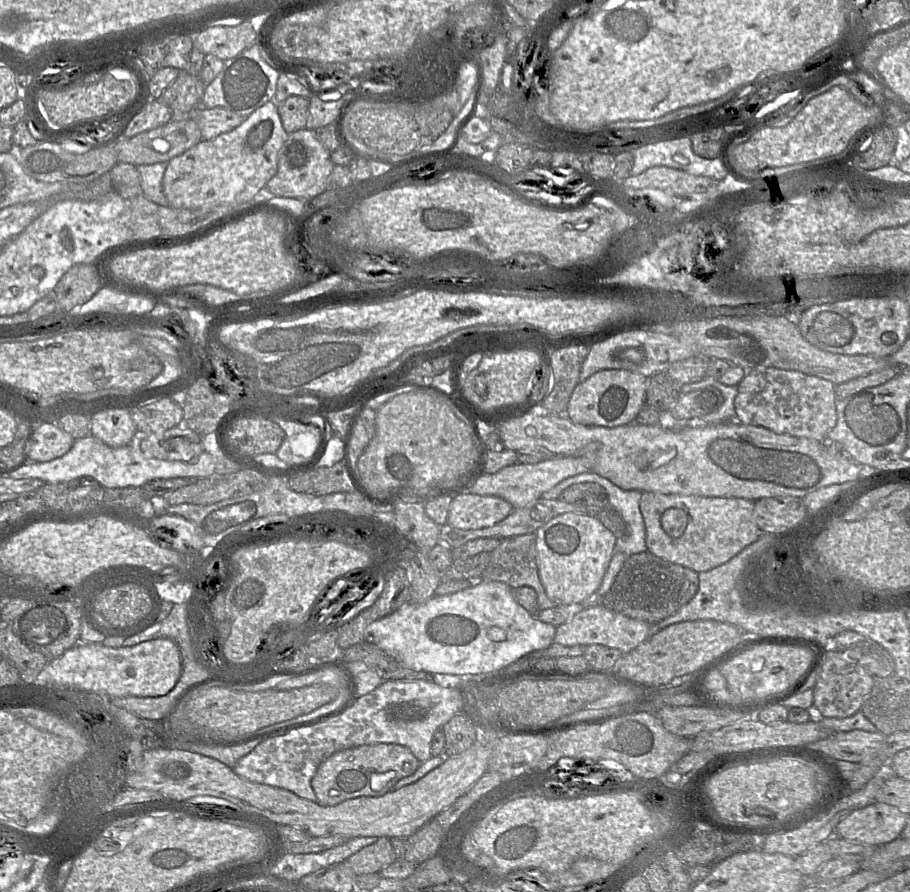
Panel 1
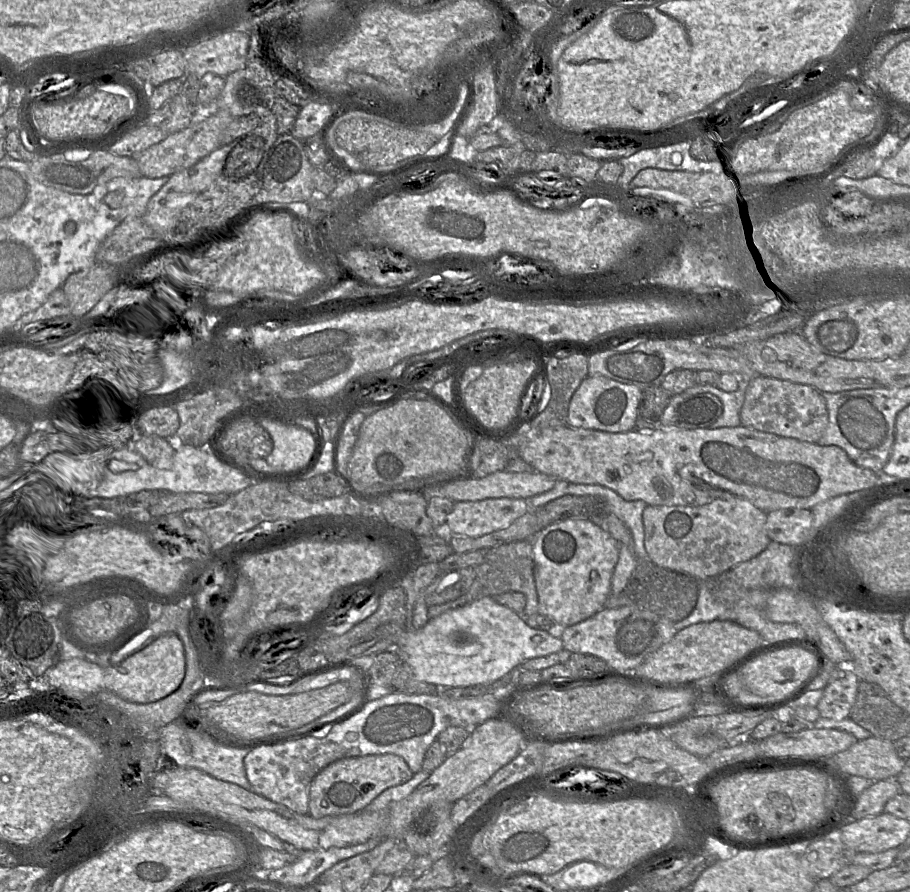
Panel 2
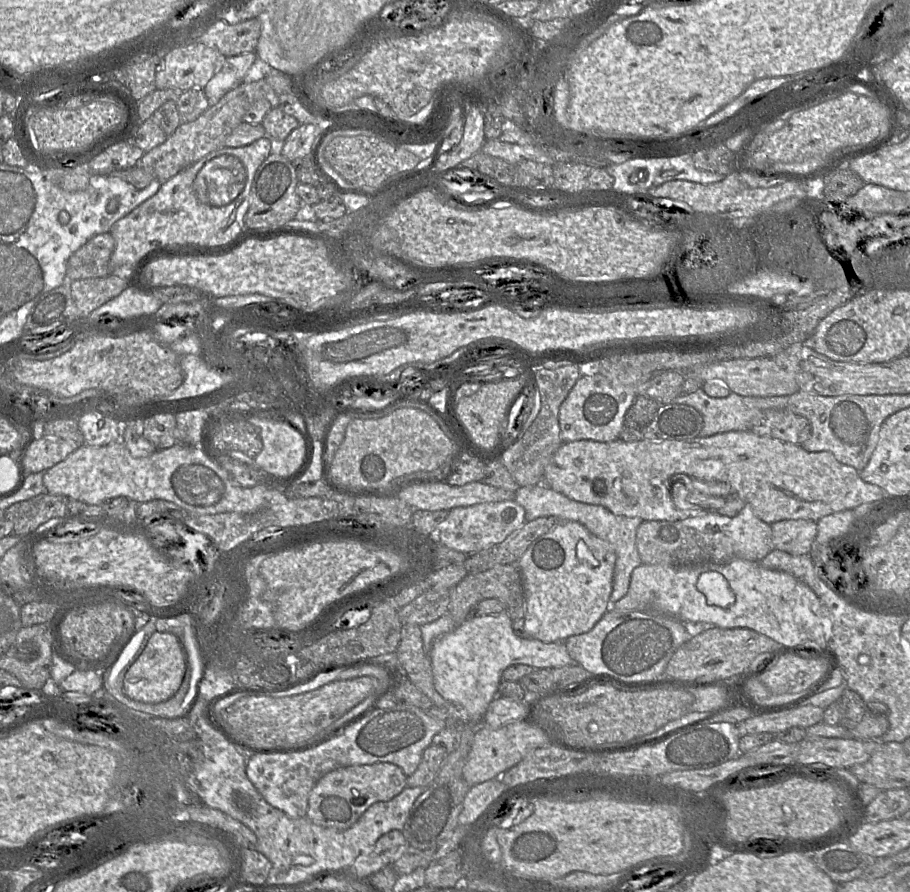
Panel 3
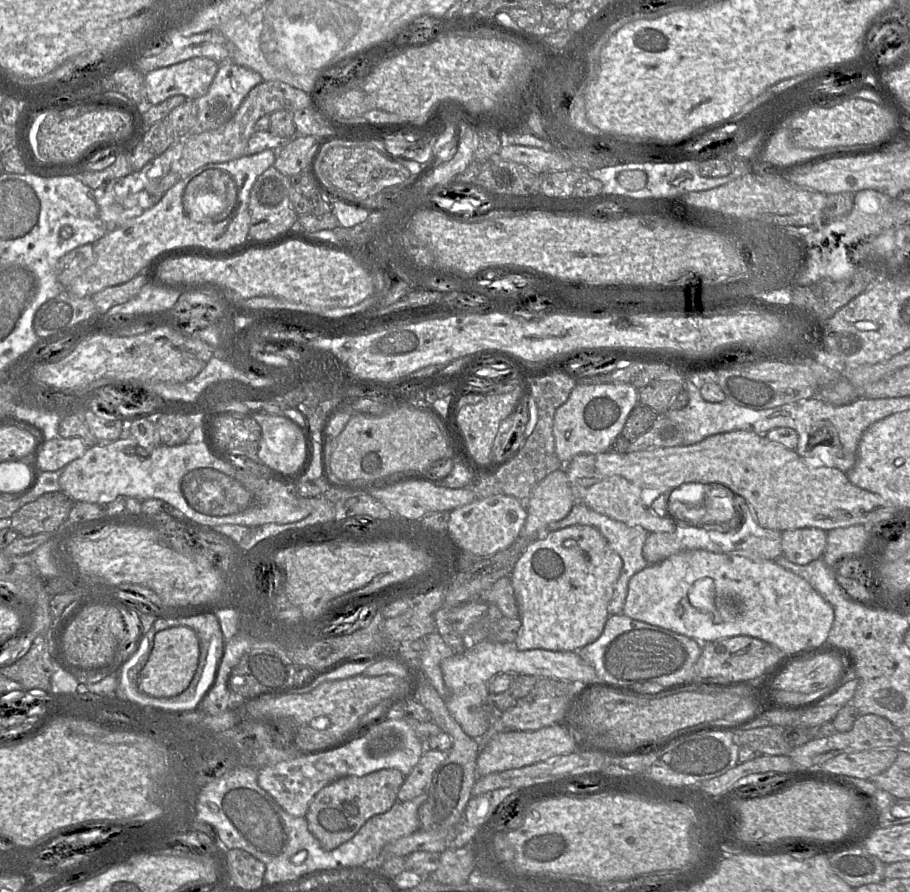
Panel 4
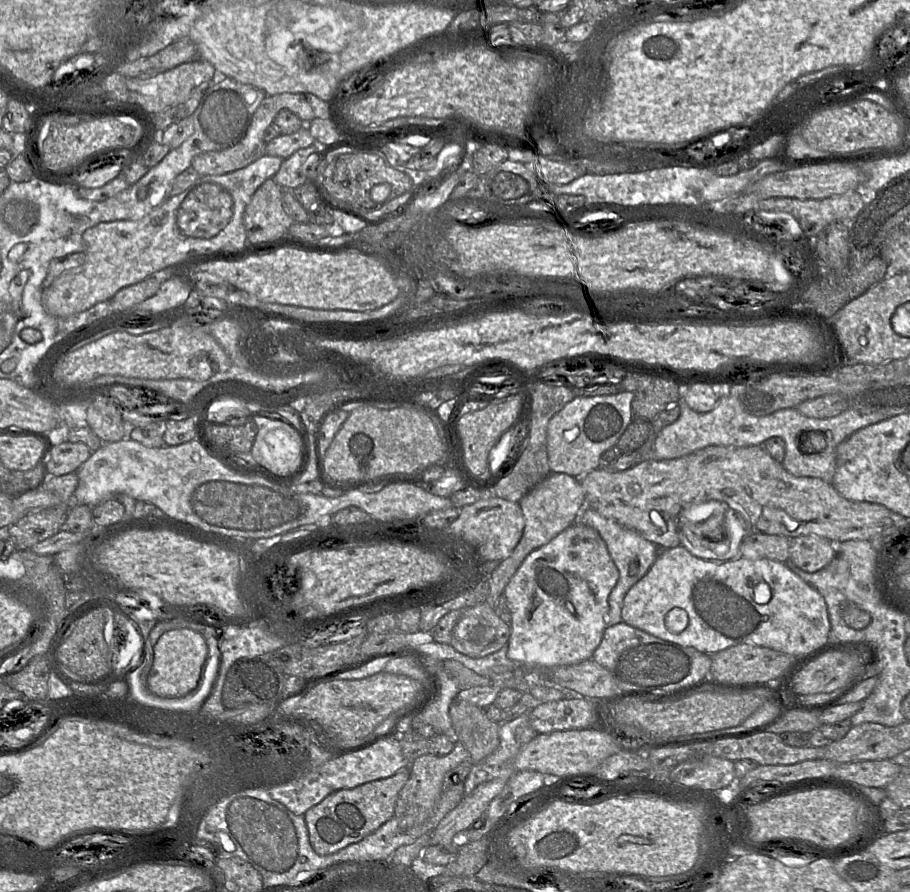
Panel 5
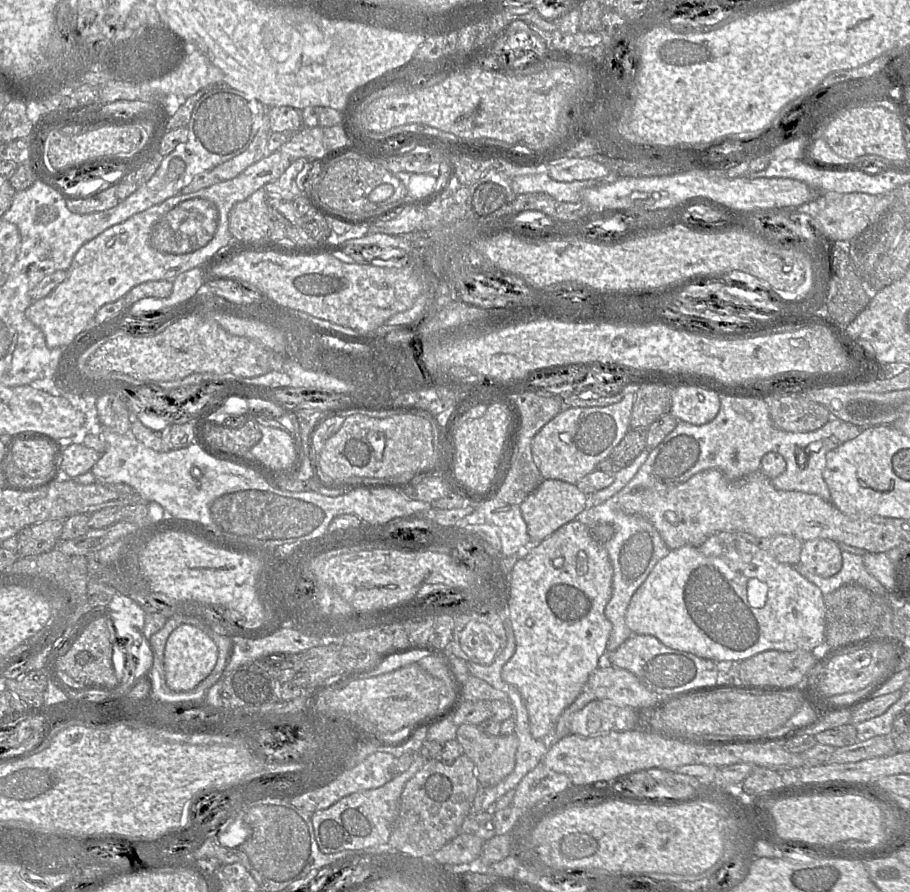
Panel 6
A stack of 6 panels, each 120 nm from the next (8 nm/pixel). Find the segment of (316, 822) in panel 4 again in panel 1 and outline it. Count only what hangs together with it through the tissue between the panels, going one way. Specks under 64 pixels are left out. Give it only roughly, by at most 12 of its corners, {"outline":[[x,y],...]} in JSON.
{"outline":[[405,746],[335,752],[311,786],[319,805],[382,796],[419,760]]}

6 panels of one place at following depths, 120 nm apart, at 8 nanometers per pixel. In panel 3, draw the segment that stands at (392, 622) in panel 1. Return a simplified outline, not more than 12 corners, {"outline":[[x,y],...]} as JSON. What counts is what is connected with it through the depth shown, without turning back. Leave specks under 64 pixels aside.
{"outline":[[471,614],[429,652],[437,692],[481,726],[508,666],[574,662],[563,642]]}

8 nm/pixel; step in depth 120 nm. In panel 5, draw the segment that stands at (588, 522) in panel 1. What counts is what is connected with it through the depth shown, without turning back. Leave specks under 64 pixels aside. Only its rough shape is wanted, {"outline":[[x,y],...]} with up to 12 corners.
{"outline":[[575,522],[504,589],[507,656],[528,668],[591,659],[619,579]]}

